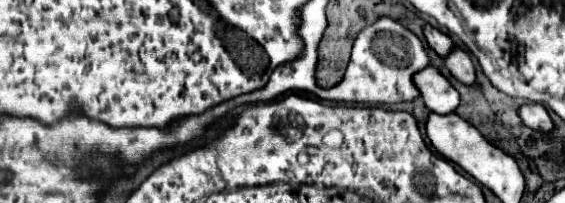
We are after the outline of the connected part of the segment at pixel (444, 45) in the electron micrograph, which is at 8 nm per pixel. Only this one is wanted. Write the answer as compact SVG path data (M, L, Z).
M426 25L426 27L424 27L424 35L426 35L426 41L430 43L430 47L432 47L440 57L446 57L446 53L456 47L454 41L450 39L450 35L434 29L432 25Z

